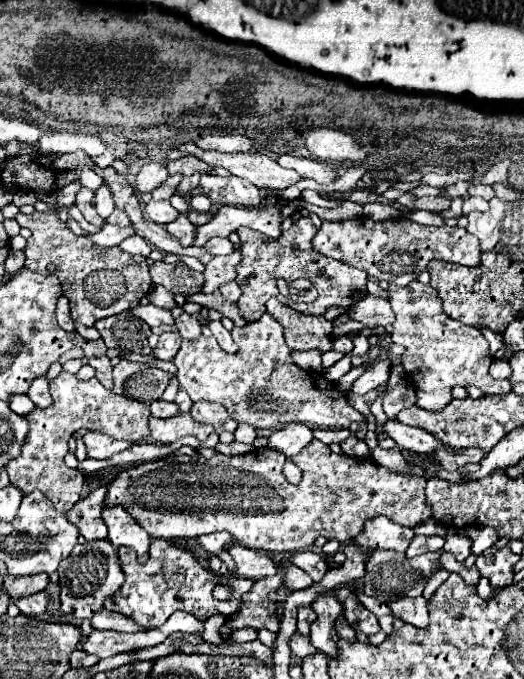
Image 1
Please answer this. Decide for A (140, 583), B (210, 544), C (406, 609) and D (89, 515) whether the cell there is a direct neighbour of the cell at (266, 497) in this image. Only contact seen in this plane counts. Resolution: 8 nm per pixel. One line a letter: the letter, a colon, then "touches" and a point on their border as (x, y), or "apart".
A: touches (161, 538)
B: touches (217, 531)
C: apart
D: touches (106, 494)

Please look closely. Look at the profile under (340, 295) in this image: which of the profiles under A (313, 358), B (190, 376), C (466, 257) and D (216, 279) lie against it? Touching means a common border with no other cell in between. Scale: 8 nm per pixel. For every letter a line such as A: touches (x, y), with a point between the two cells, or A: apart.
A: apart
B: touches (256, 319)
C: touches (335, 258)
D: touches (238, 265)

